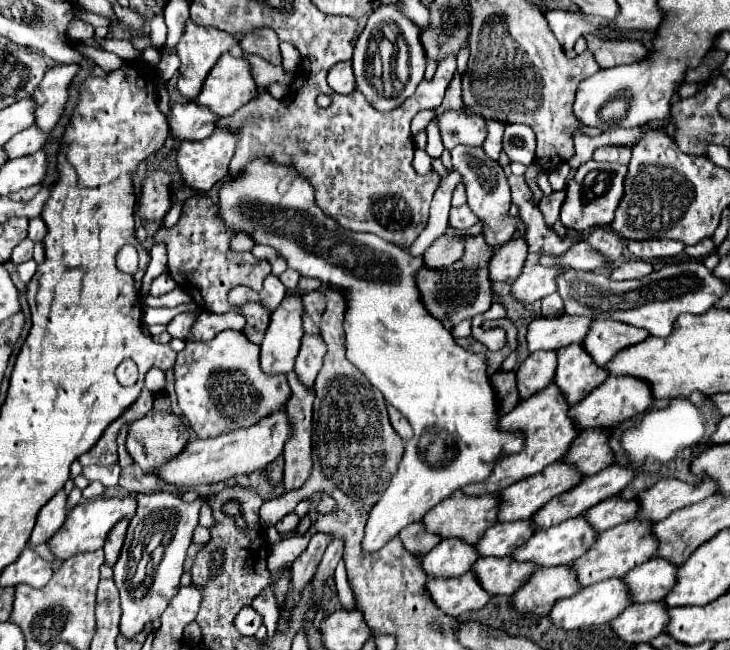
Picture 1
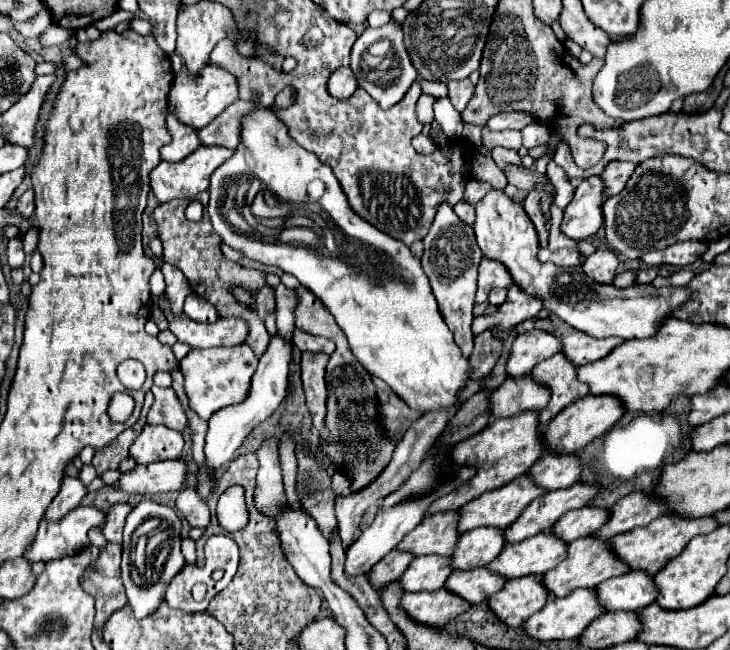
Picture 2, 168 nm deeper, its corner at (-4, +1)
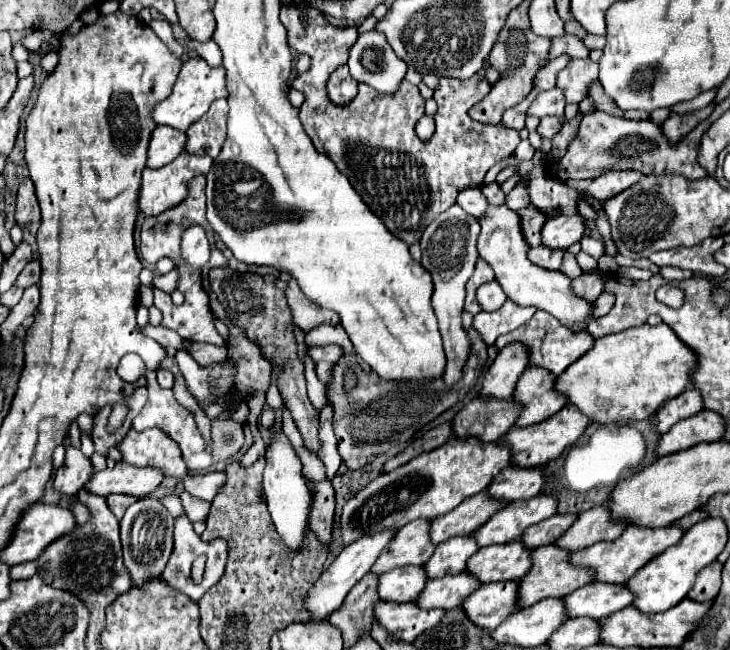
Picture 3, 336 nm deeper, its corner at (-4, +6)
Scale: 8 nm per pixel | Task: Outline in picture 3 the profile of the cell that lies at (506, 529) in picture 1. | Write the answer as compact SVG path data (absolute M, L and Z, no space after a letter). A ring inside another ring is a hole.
M473 536L449 538L435 548L433 556L423 564L423 570L429 580L447 574L461 574L473 552L477 552L477 542Z

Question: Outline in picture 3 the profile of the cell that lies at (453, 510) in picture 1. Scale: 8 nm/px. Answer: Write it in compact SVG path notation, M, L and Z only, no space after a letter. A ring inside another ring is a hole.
M413 520L397 530L391 544L383 548L381 556L371 568L371 574L385 574L401 566L421 566L431 558L435 546L429 542L429 520Z

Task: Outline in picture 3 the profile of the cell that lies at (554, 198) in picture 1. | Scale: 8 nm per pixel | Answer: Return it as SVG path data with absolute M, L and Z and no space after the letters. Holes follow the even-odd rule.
M527 206L527 210L521 216L521 232L525 236L525 242L535 248L541 244L541 228L545 224L545 216L541 212L535 212L533 206Z

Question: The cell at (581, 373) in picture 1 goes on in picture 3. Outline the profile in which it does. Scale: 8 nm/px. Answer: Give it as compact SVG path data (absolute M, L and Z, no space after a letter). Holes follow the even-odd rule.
M527 368L513 390L513 400L521 408L515 426L533 426L553 416L565 406L565 396L553 392L555 376L541 368Z

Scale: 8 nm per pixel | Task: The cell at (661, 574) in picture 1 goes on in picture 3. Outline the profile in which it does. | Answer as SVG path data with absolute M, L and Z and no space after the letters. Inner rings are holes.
M589 582L565 596L563 602L569 618L587 616L593 620L603 620L605 616L629 606L633 602L633 594L623 584Z

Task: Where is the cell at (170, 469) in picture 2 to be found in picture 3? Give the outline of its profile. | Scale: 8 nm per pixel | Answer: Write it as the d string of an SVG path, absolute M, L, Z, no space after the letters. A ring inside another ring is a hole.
M117 462L115 468L95 472L87 480L85 490L97 496L107 496L111 492L117 492L143 498L153 494L159 488L161 480L163 474L157 468L137 468L127 462Z

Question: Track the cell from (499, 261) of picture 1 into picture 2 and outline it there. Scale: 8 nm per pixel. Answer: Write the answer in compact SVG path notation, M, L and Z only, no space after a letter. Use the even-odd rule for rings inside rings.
M483 257L479 265L479 289L475 303L487 301L487 295L493 287L511 287L511 285L513 285L513 277L509 277L505 265L501 265L501 261L489 261L487 257Z

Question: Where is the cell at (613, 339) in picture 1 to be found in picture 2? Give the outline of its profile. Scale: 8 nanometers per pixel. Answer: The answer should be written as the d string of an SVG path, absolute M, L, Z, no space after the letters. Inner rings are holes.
M545 311L521 325L517 325L517 331L523 333L527 329L545 329L549 333L555 333L563 341L563 353L575 363L575 365L587 365L597 359L603 359L609 355L617 345L621 345L625 339L621 337L605 337L595 339L587 333L577 333L571 325L565 325L559 317L553 317L553 313L545 315Z

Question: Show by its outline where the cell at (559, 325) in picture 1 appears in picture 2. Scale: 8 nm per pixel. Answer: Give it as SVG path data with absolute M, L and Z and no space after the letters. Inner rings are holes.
M531 329L521 333L511 349L511 357L507 361L507 373L511 377L521 377L533 369L539 361L545 361L561 351L561 341L553 337L553 333L545 333L543 329Z

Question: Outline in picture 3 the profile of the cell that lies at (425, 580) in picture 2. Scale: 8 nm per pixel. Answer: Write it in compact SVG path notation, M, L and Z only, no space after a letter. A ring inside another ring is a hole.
M405 566L397 568L393 572L385 572L379 576L377 584L377 594L379 600L389 600L389 602L413 602L415 596L425 588L425 572L421 572L421 566Z

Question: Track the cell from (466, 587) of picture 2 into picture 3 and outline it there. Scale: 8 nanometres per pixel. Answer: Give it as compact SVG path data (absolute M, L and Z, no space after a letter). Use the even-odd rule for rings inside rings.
M461 572L457 576L435 578L425 584L425 588L417 596L415 604L419 604L419 608L423 608L423 610L457 608L477 586L479 586L479 582L473 580L473 576L469 576L465 572Z

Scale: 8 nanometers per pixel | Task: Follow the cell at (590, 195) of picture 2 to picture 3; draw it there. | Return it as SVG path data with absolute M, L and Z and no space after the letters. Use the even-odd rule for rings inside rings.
M579 214L549 218L541 230L541 244L551 250L567 250L585 232L585 218Z

